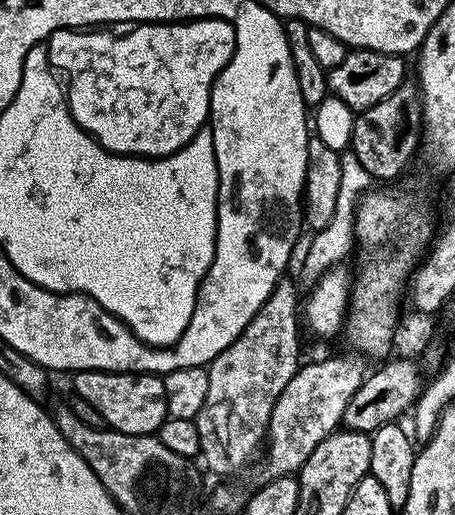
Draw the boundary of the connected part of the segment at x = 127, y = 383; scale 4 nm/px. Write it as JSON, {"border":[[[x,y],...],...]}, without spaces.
{"border":[[[77,371],[71,376],[76,386],[75,394],[79,398],[90,401],[94,409],[104,418],[105,424],[111,430],[121,431],[127,435],[150,435],[159,432],[160,426],[168,418],[166,409],[166,389],[161,376],[151,373],[117,373],[114,371]]]}

